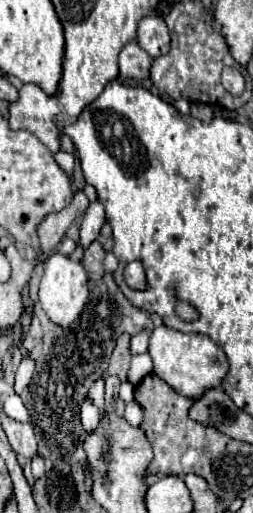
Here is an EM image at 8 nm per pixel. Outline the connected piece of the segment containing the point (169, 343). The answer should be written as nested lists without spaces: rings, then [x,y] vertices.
[[[166,325],[152,329],[148,355],[154,359],[154,373],[188,399],[198,399],[206,389],[218,387],[228,371],[226,355],[210,337],[198,333],[180,333]]]

